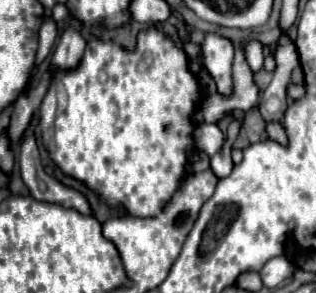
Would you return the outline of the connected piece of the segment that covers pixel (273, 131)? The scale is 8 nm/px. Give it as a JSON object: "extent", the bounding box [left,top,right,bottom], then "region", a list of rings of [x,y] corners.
{"extent":[267,123,289,147],"region":[[[267,123],[267,135],[269,135],[269,139],[281,143],[283,147],[287,147],[287,143],[289,143],[287,135],[285,135],[285,129],[281,127],[281,123]]]}

